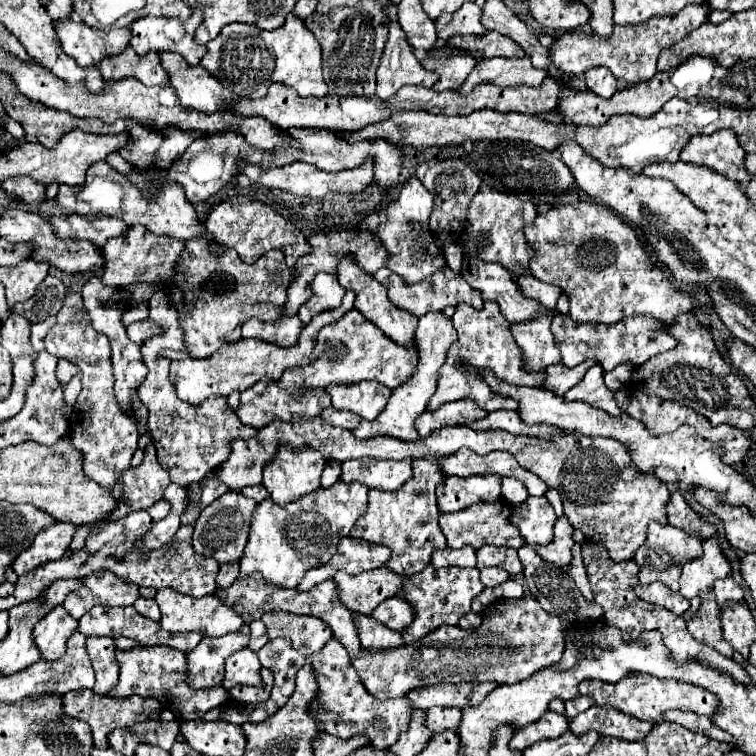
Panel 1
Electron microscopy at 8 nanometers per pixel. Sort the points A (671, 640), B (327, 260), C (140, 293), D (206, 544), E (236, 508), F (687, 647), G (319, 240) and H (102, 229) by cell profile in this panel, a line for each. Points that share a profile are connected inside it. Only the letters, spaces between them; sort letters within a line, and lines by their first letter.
A F
B G
C
D E
H

